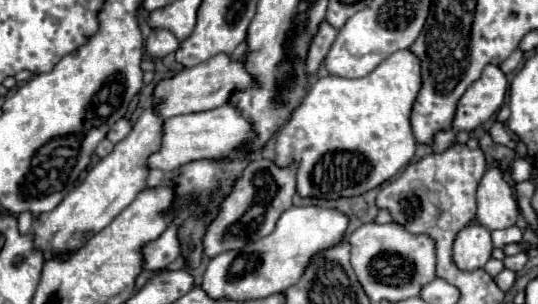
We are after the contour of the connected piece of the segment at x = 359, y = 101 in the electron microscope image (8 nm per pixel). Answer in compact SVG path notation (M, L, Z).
M409 50L385 58L363 78L319 78L275 142L279 168L299 164L297 194L301 198L337 200L361 196L393 178L415 154L409 114L421 88L421 66Z

